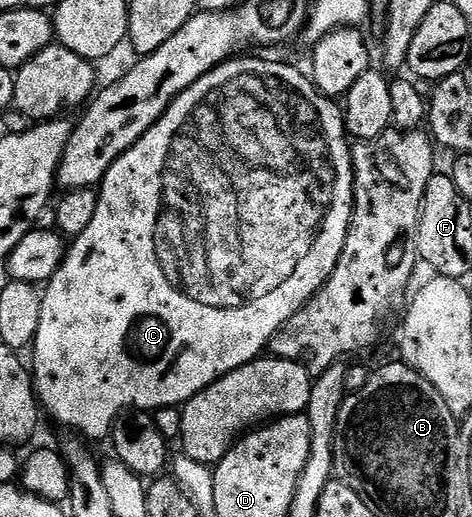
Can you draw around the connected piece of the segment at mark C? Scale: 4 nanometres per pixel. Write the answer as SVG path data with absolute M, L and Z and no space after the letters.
M234 57L226 62L219 64L215 70L207 72L202 79L195 81L180 97L175 100L165 111L155 126L147 132L130 151L125 151L111 165L111 169L105 174L104 179L99 184L99 194L97 196L97 212L91 219L90 225L83 230L81 235L72 240L68 248L65 262L49 280L41 296L41 316L39 317L39 333L33 339L31 354L33 354L33 363L31 362L31 374L35 380L35 390L42 408L49 410L49 415L53 419L58 419L65 427L70 427L70 432L78 436L89 439L101 439L112 432L115 424L129 412L137 413L156 413L162 407L180 408L191 397L195 397L203 389L207 389L215 381L219 381L227 373L239 369L243 365L253 362L268 348L269 343L282 325L288 321L297 311L300 311L322 287L325 282L333 275L333 270L337 268L339 257L345 248L345 242L349 236L349 228L353 222L353 156L351 154L351 143L347 138L345 129L345 117L340 106L337 107L332 98L324 95L318 89L312 78L305 75L297 67L292 67L289 63L272 63L269 59L241 59Z

